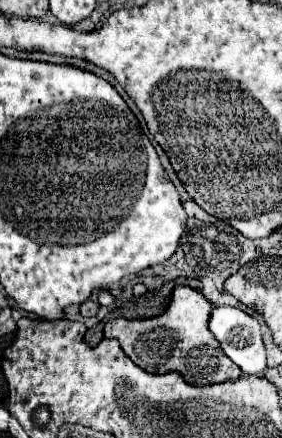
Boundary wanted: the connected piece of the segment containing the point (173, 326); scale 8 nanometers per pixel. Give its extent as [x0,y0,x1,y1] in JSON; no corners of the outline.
[104,285,242,387]

